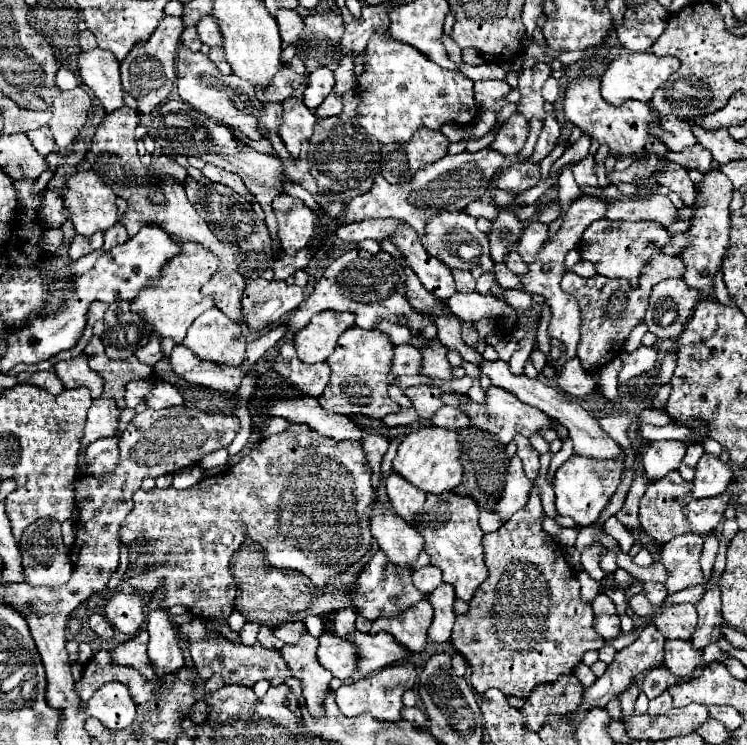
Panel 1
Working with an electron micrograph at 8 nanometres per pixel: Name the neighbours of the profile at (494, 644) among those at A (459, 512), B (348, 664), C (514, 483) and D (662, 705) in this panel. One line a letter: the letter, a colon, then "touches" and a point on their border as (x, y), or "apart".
A: touches (484, 565)
B: apart
C: touches (524, 504)
D: apart

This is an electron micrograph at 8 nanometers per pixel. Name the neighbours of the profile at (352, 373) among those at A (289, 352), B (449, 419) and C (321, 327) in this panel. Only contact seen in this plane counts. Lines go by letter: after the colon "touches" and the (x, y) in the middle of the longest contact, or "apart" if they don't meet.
A: touches (328, 378)
B: apart
C: touches (336, 342)

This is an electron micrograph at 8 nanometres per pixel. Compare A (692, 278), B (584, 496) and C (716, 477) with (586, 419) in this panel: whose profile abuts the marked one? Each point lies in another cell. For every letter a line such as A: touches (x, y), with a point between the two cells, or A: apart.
A: apart
B: touches (582, 454)
C: apart

